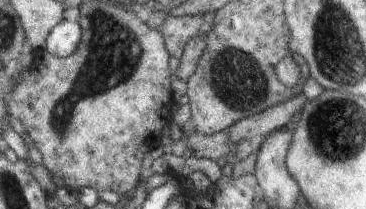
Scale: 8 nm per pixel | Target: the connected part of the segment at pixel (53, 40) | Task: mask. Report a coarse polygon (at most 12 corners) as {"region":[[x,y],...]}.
{"region":[[65,18],[49,32],[46,50],[57,57],[77,51],[80,25]]}

